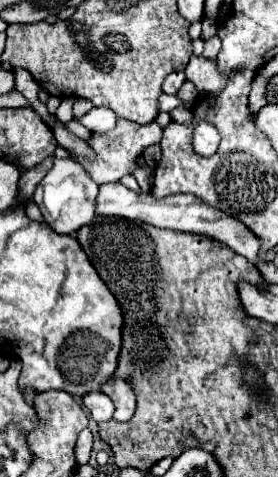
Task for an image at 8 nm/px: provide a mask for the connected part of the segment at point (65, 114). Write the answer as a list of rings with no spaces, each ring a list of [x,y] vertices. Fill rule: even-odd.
[[[64,98],[56,111],[56,117],[62,122],[66,123],[71,121],[74,118],[73,115],[73,104],[74,98]]]

